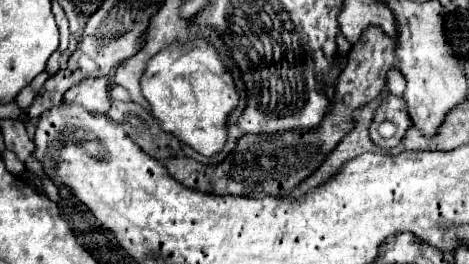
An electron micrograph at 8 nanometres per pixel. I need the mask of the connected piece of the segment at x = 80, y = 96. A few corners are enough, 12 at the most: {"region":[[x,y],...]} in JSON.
{"region":[[108,77],[84,79],[66,91],[62,105],[92,115],[110,109]]}

